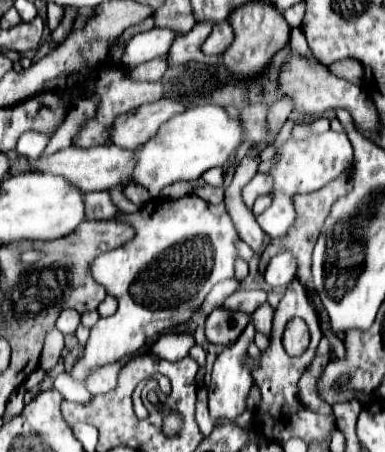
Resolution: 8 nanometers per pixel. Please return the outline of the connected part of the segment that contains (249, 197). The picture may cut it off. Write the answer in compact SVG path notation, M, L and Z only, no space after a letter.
M257 174L245 188L243 188L243 200L255 202L259 196L269 194L271 190L271 178L267 174Z

